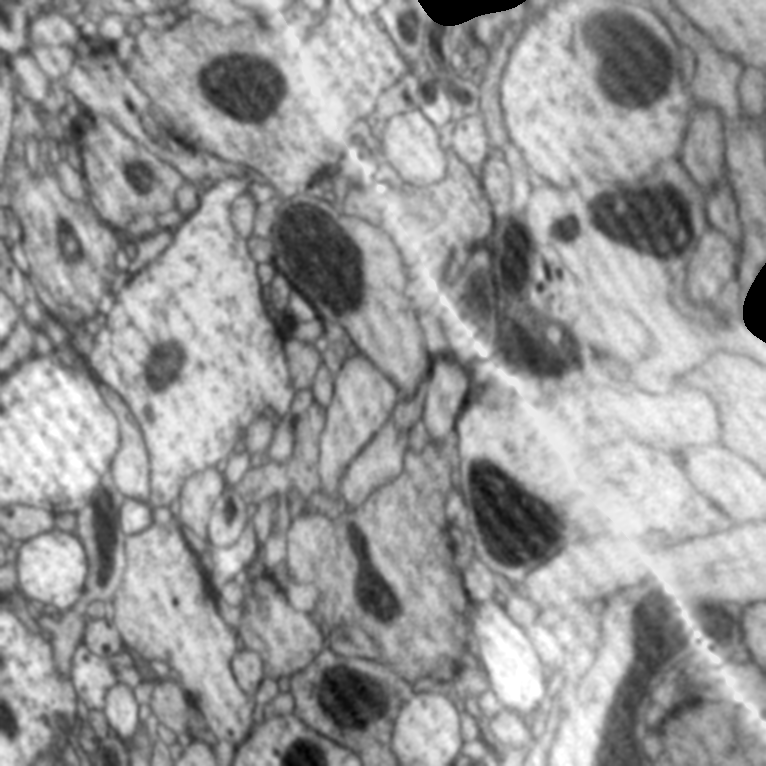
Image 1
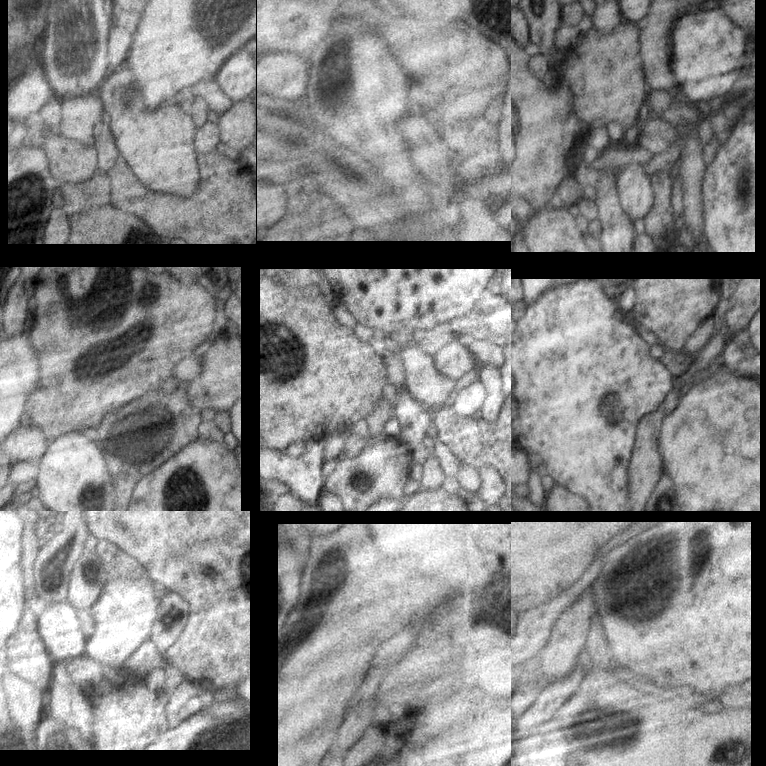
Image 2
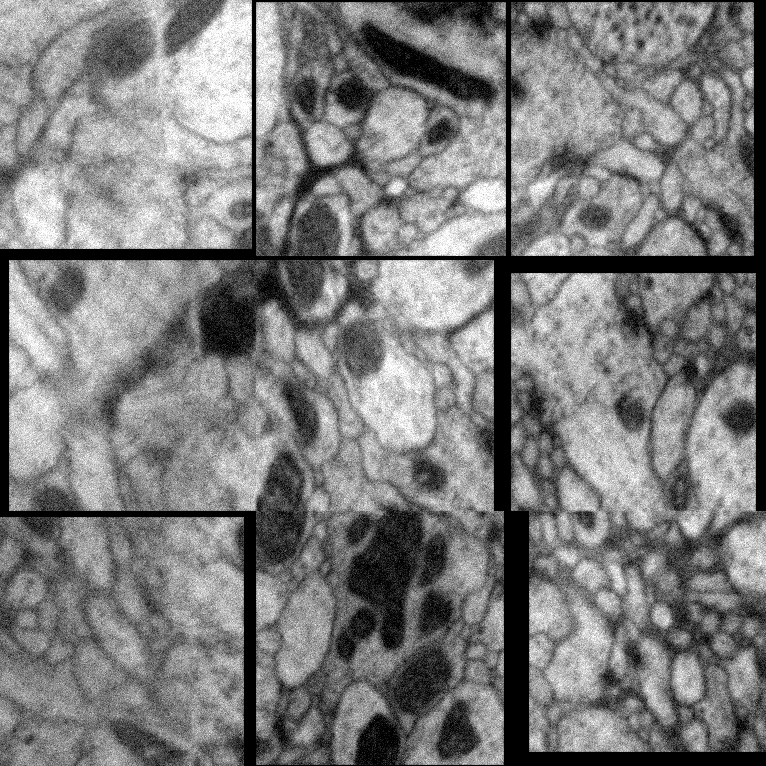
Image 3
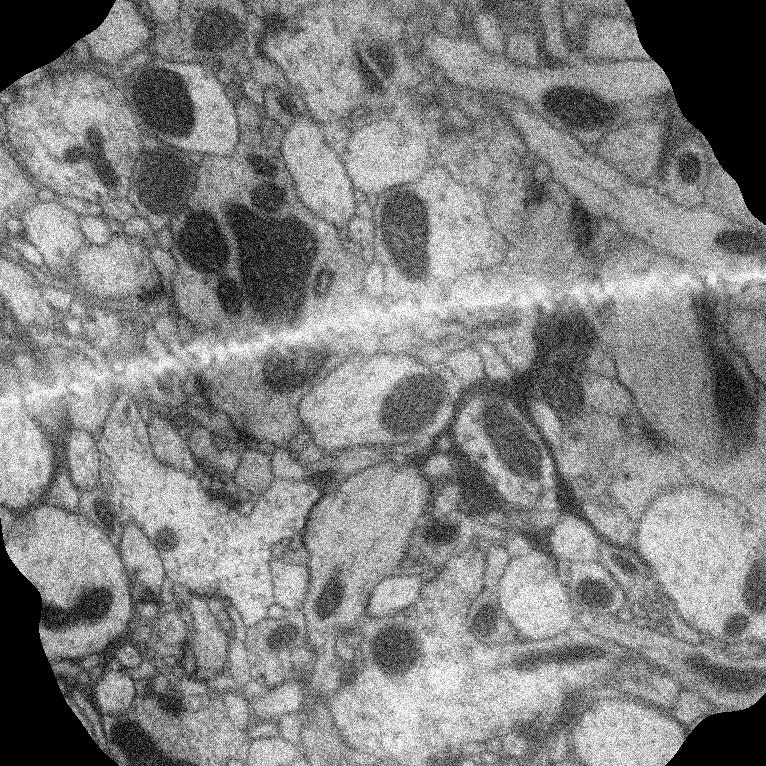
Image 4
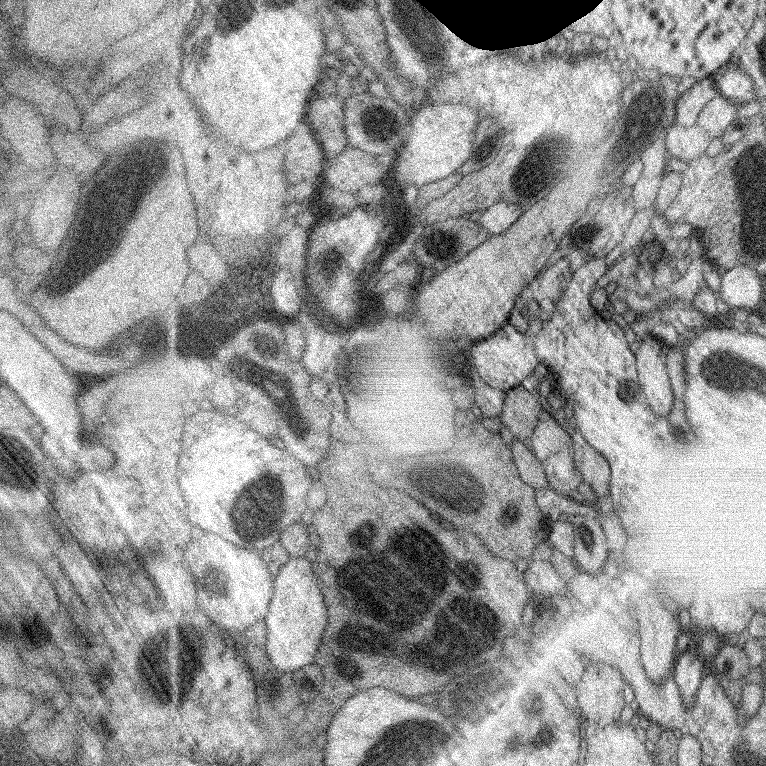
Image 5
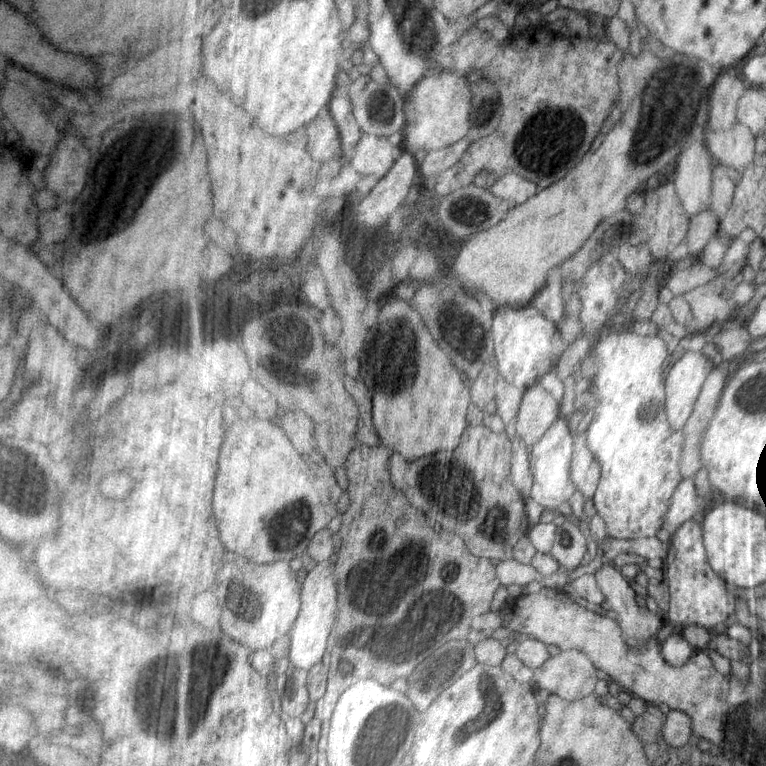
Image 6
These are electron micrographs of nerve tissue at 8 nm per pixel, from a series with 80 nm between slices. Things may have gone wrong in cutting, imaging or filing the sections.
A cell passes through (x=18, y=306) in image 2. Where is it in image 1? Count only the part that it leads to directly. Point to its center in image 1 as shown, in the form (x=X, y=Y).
(x=476, y=584)

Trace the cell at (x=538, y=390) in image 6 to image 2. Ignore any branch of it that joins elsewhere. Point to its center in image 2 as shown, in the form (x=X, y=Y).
(x=239, y=127)

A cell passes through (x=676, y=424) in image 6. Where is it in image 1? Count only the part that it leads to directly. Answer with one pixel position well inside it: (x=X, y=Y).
(x=128, y=468)

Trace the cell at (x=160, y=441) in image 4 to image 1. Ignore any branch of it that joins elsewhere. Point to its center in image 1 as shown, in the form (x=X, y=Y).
(x=196, y=495)

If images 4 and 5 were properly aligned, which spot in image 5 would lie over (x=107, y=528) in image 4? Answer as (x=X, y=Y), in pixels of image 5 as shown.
(x=680, y=432)

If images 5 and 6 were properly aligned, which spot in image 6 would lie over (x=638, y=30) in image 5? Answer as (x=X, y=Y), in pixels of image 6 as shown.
(x=648, y=11)

